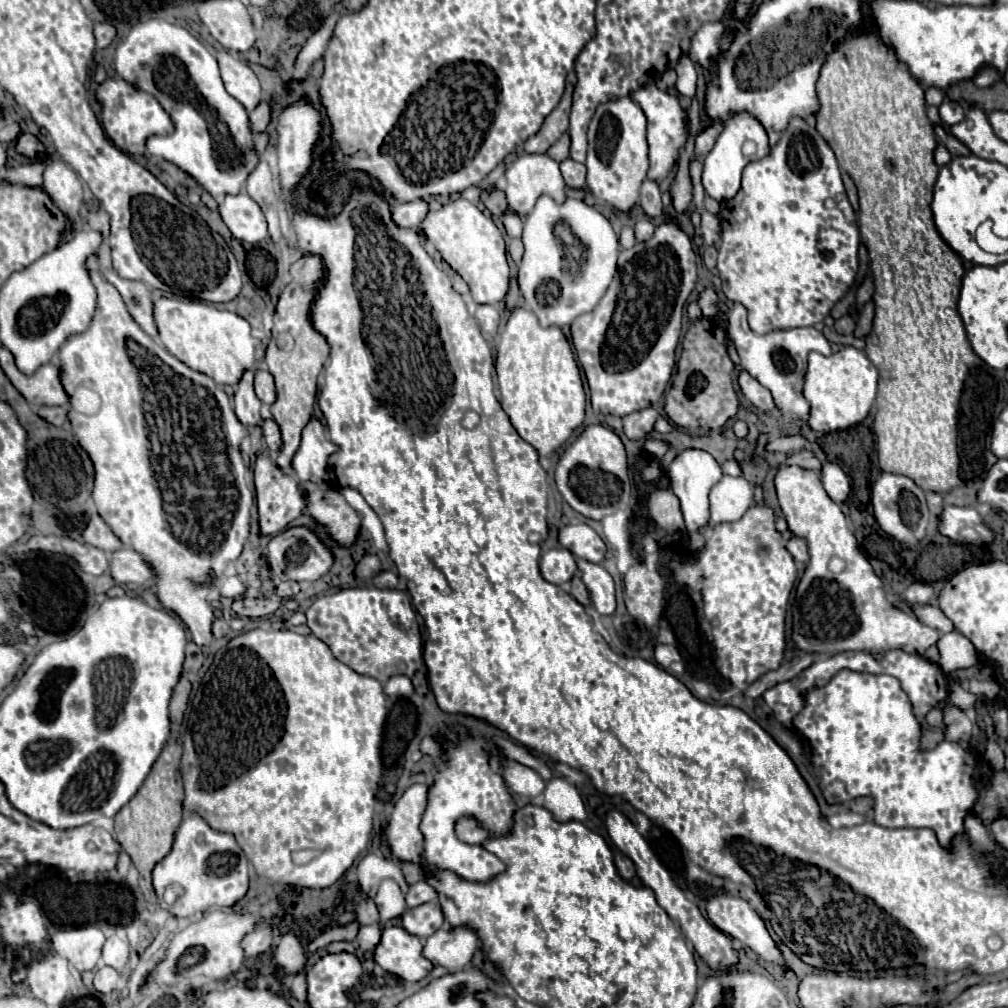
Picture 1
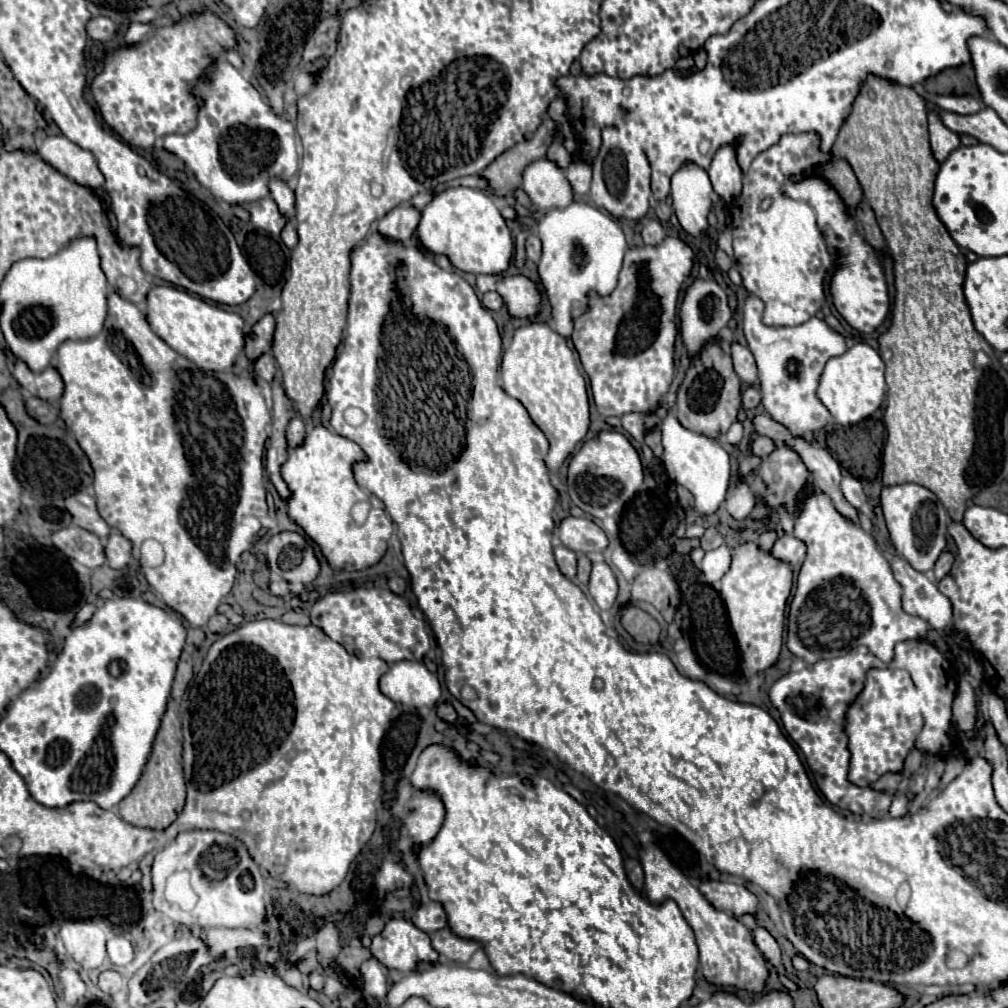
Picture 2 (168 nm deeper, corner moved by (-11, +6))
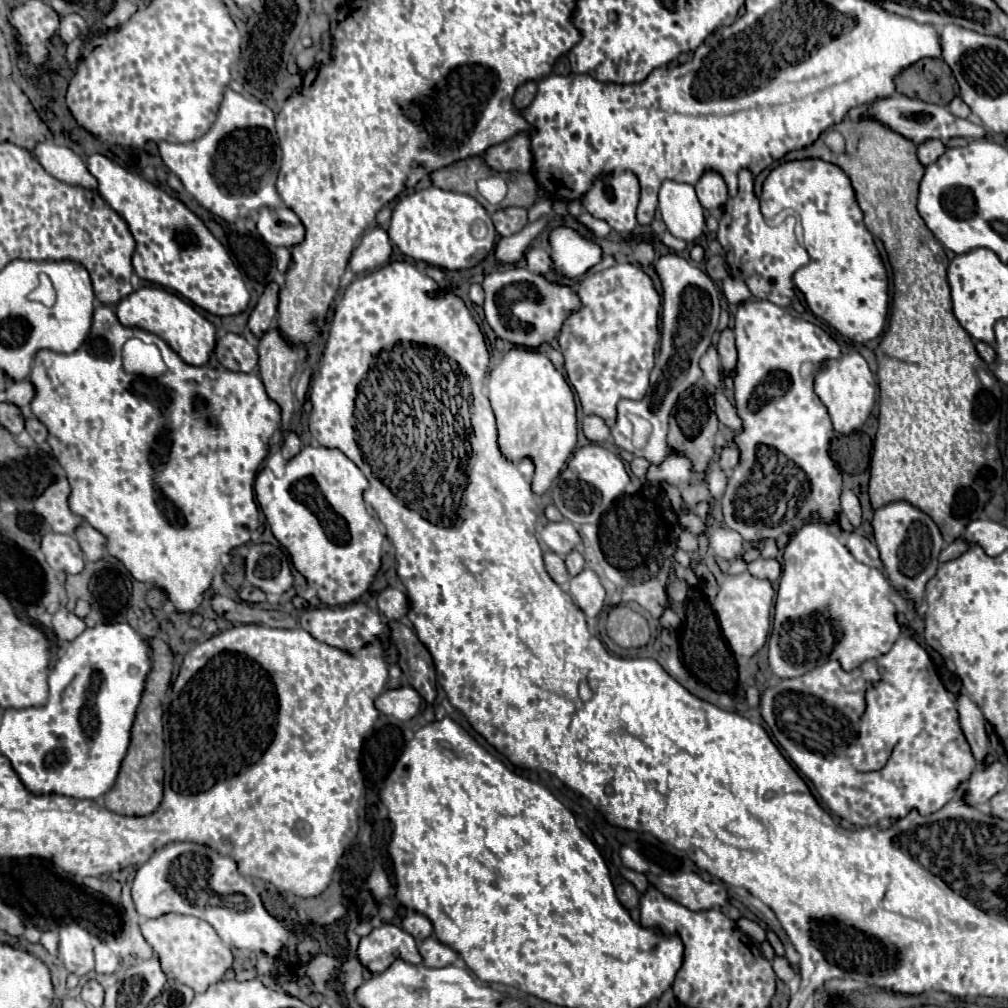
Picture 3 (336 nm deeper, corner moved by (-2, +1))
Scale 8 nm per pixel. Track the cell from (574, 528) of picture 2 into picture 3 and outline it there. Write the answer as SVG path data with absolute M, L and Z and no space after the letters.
M559 521L559 523L547 523L543 533L541 533L541 541L557 555L565 557L569 551L573 551L579 543L581 537L575 529L573 523L569 521Z

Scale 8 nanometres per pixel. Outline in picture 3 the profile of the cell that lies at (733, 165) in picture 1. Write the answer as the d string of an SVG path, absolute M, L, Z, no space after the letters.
M713 171L705 173L697 181L695 191L697 191L697 197L699 197L703 209L709 209L709 211L723 207L727 197L729 197L727 195L727 185L725 185L723 177L719 173L713 173Z

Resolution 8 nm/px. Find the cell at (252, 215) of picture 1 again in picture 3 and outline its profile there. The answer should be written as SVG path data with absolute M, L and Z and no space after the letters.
M263 207L259 211L257 231L273 247L289 249L305 239L305 227L301 227L301 219L297 219L289 207Z

